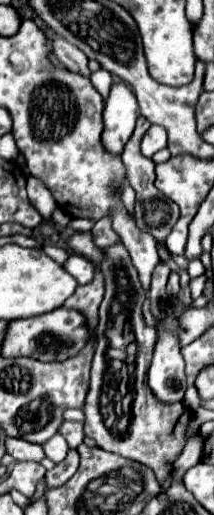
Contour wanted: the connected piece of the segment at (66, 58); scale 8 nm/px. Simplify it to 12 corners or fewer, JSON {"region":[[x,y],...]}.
{"region":[[62,37],[52,39],[52,53],[66,69],[90,77],[88,59]]}

